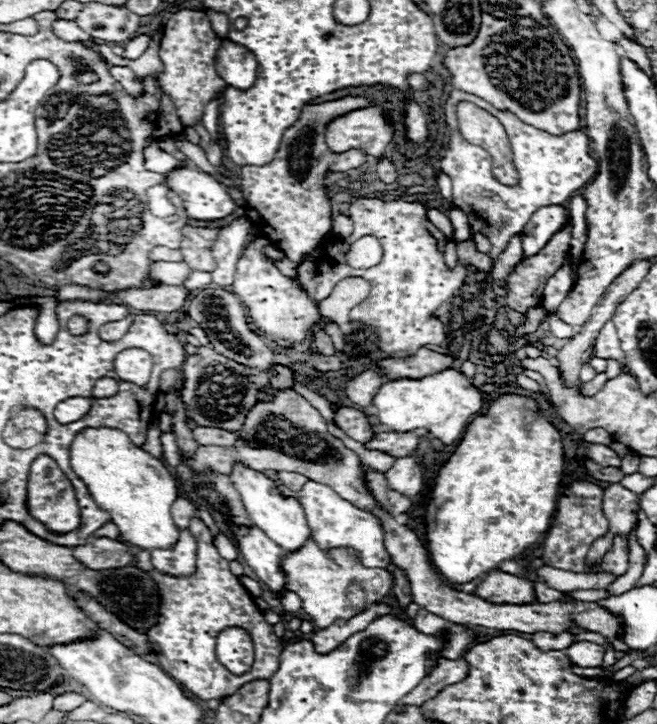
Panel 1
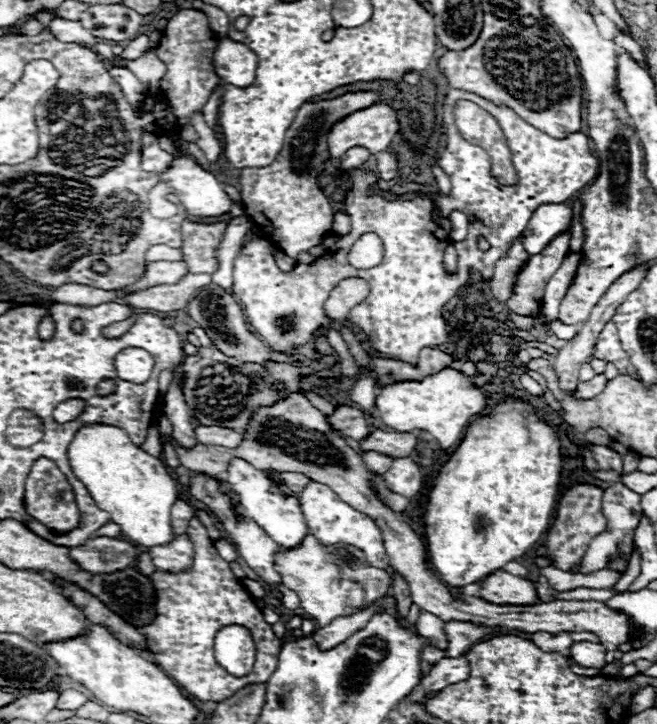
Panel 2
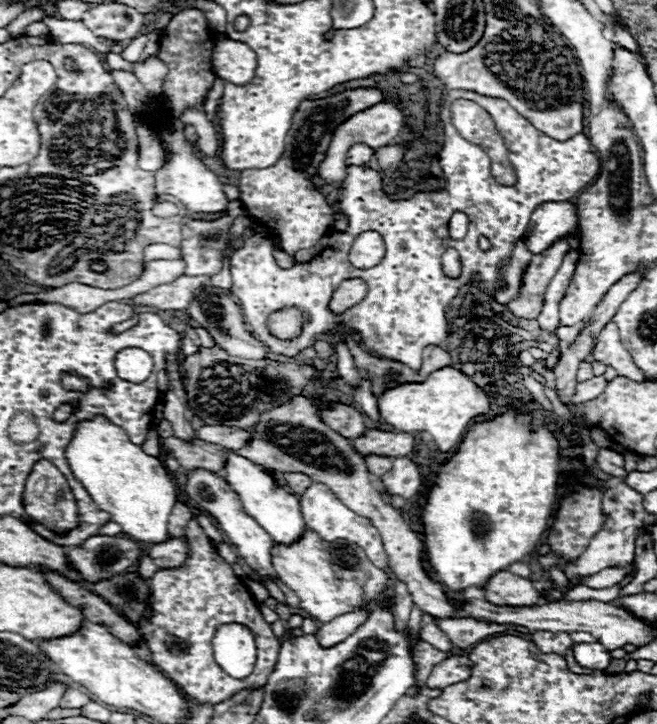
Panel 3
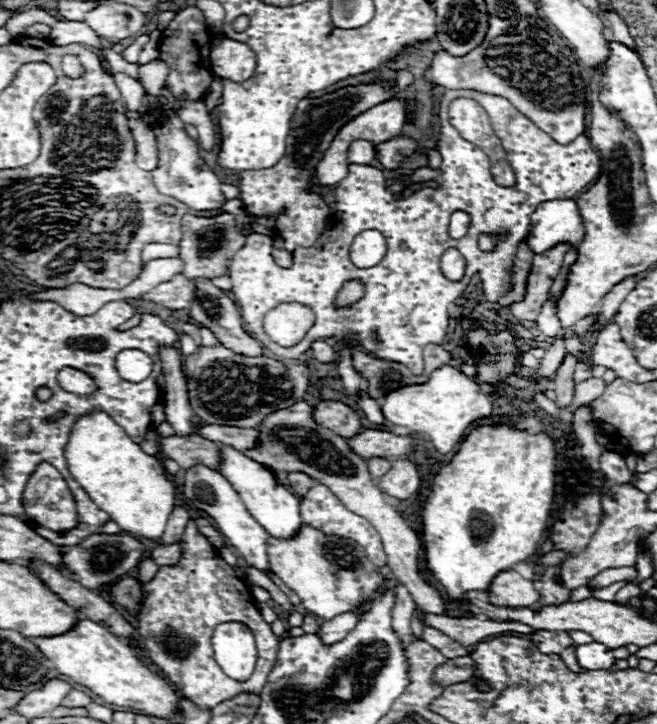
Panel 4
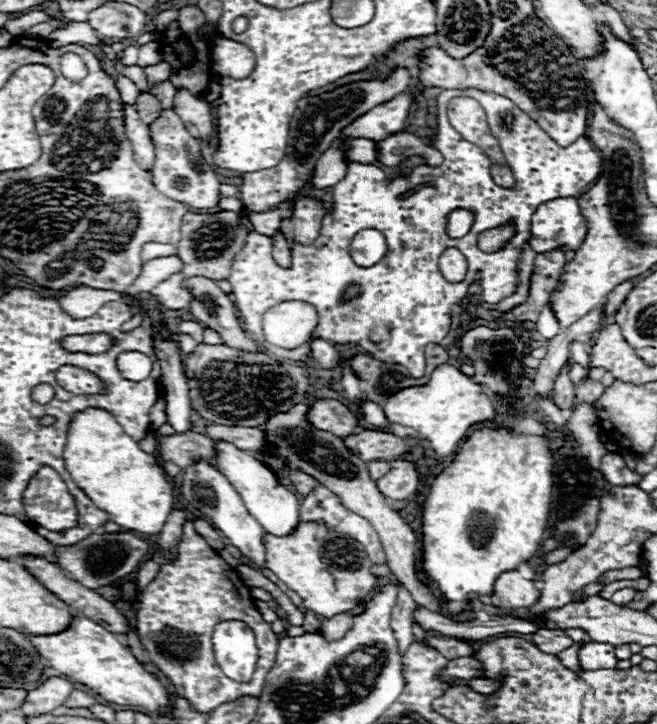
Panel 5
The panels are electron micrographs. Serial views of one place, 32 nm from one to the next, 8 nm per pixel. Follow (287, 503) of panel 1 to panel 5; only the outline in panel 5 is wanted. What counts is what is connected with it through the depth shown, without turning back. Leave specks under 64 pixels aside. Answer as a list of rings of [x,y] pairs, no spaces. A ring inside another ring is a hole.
[[[218,440],[214,444],[214,450],[216,450],[216,466],[220,468],[220,472],[224,472],[224,476],[228,476],[228,480],[232,482],[236,492],[242,496],[248,512],[258,520],[258,524],[266,532],[276,534],[276,536],[290,534],[300,520],[298,498],[286,486],[282,486],[276,474],[250,452],[240,450],[232,442],[226,442],[226,440]]]

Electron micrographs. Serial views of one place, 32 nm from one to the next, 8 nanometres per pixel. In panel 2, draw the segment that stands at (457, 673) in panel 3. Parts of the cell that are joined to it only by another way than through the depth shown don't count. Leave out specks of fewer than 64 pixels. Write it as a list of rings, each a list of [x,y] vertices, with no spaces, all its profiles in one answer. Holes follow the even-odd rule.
[[[464,656],[458,658],[444,658],[440,664],[432,668],[432,672],[414,688],[414,692],[408,696],[410,700],[422,700],[430,692],[438,692],[450,684],[462,682],[470,676],[470,662]]]

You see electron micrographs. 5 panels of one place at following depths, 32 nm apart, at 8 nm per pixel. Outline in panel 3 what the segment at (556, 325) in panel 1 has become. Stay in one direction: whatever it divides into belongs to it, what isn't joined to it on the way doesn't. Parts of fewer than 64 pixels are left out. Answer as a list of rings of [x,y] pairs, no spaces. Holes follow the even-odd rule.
[[[560,326],[558,328],[558,338],[569,345],[572,345],[579,334],[580,327],[574,326]]]

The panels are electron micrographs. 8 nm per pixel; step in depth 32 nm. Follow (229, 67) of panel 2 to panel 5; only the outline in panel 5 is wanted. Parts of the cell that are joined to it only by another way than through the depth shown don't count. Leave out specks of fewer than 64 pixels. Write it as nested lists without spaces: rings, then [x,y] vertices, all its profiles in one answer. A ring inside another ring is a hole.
[[[214,38],[210,42],[210,64],[218,74],[232,78],[244,78],[254,66],[254,56],[242,44],[230,42],[226,38]]]

